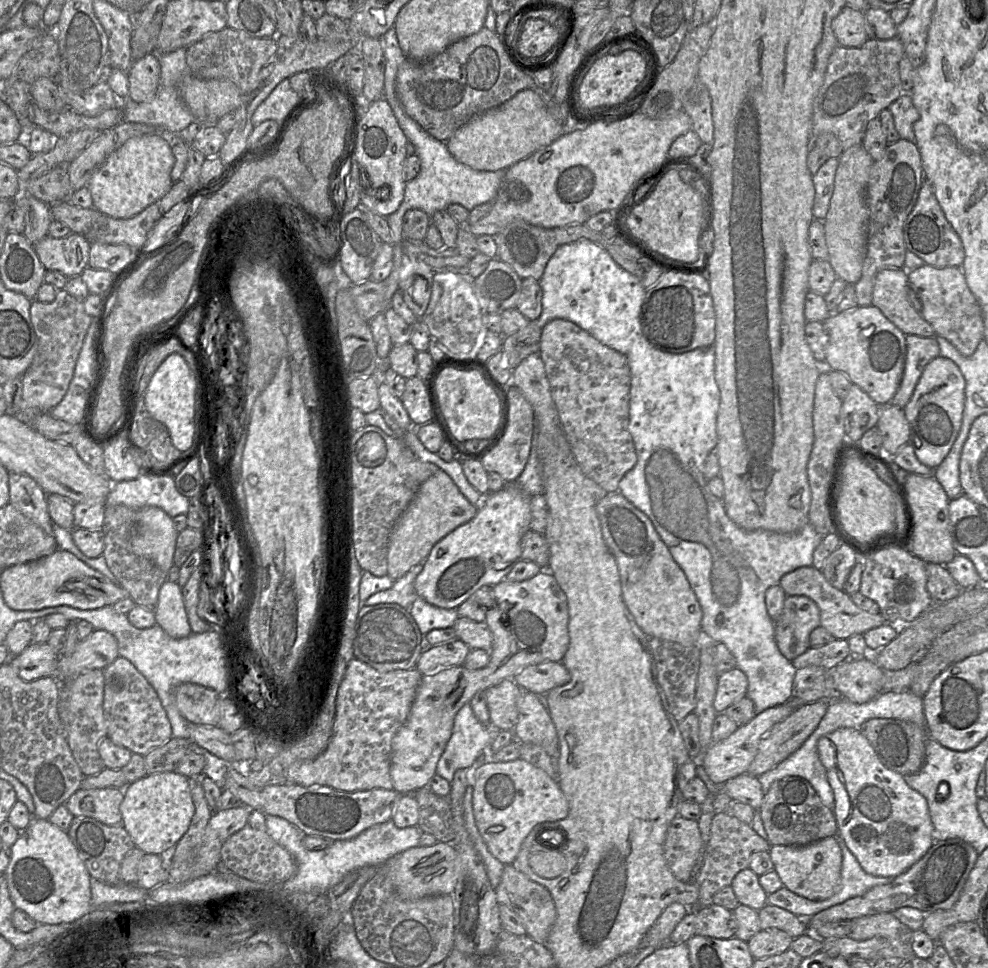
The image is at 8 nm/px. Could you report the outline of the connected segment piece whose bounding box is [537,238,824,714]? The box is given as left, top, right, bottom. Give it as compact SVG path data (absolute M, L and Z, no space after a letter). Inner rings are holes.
M580 238L574 242L558 246L547 262L539 283L542 288L542 313L537 319L537 323L541 328L543 328L547 322L555 318L572 321L602 344L622 353L627 358L631 374L629 432L631 433L634 442L637 462L620 480L618 491L637 509L648 516L660 538L668 547L673 559L684 571L690 583L690 587L694 591L702 608L703 617L701 628L703 640L711 643L723 643L733 654L736 659L736 667L744 672L748 678L746 696L753 701L756 714L759 714L768 708L788 702L794 696L793 681L797 669L793 666L790 660L782 655L776 644L774 637L774 621L767 612L765 592L769 587L778 585L783 575L803 566L811 566L813 563L813 552L824 536L820 535L810 523L804 526L800 531L792 534L783 534L769 530L744 530L728 517L722 499L715 497L710 492L708 481L704 476L704 465L707 456L711 451L714 451L717 444L717 415L720 405L720 390L715 382L714 346L698 348L685 353L663 352L652 346L646 339L641 325L641 308L647 290L643 287L641 278L638 278L620 267L604 247L587 238ZM750 647L757 649L757 654L753 658L747 656L747 651Z

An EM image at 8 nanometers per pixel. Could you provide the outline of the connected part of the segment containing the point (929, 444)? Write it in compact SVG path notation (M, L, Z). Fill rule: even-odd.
M937 356L925 366L910 400L903 407L909 424L909 444L922 464L935 469L947 456L961 428L964 404L965 379L959 367L951 359Z

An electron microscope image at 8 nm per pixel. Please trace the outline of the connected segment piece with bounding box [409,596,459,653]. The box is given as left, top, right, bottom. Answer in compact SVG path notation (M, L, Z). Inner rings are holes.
M419 596L410 606L409 612L422 634L421 653L434 646L427 641L426 635L428 632L433 629L452 627L459 618L457 609L436 607Z

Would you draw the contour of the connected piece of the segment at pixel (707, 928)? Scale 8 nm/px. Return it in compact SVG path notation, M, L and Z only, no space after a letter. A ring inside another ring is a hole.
M713 903L704 908L695 908L693 911L696 914L695 935L718 939L735 937L735 931L728 927L733 915L731 910Z

